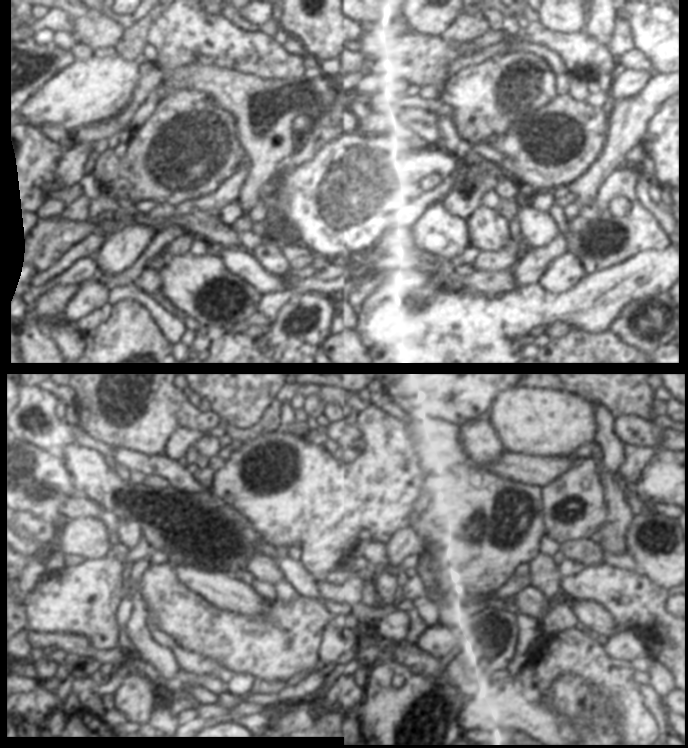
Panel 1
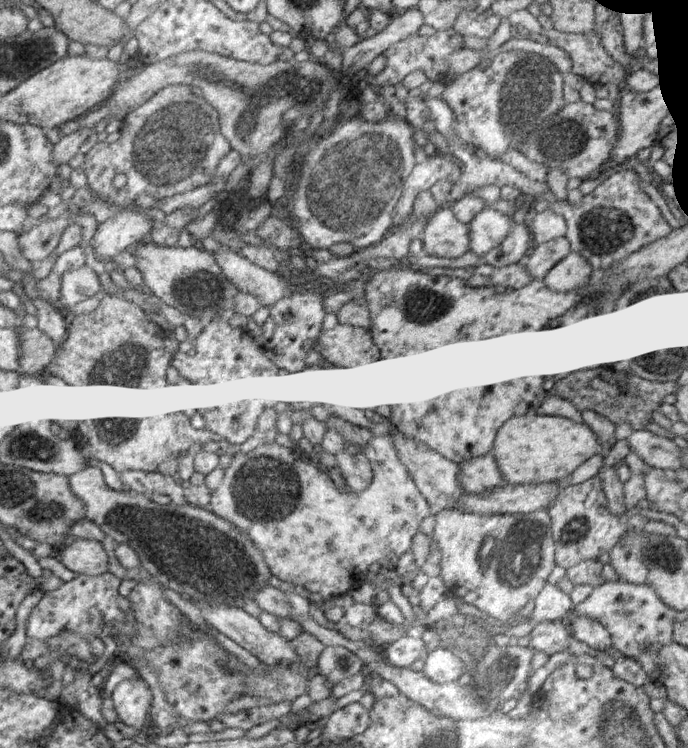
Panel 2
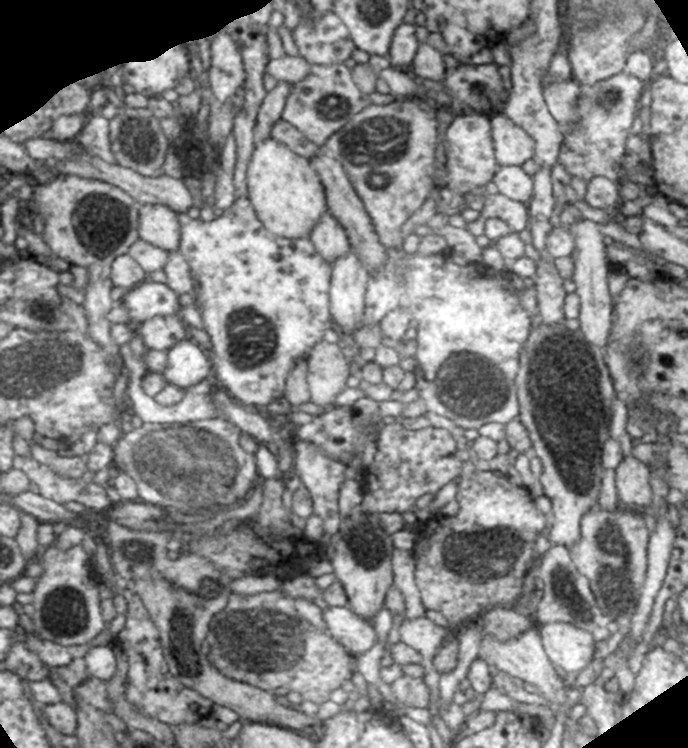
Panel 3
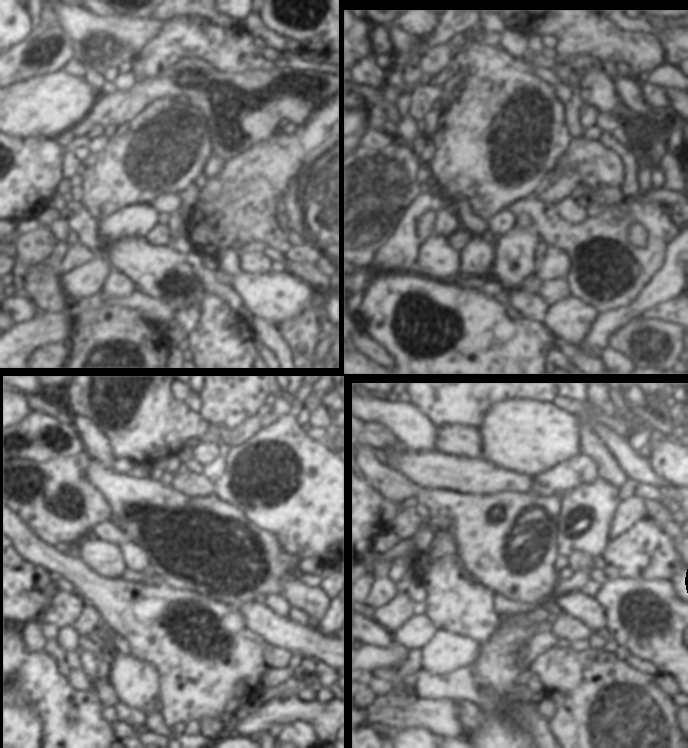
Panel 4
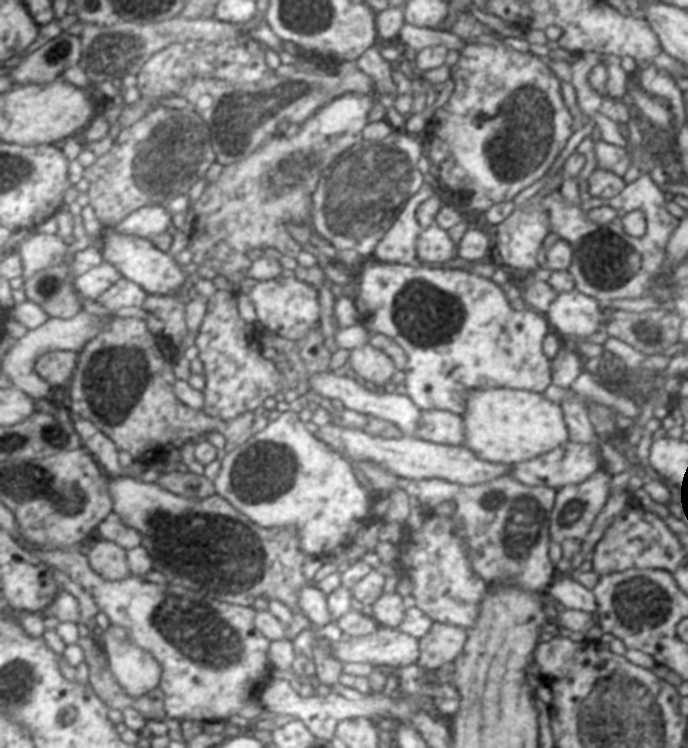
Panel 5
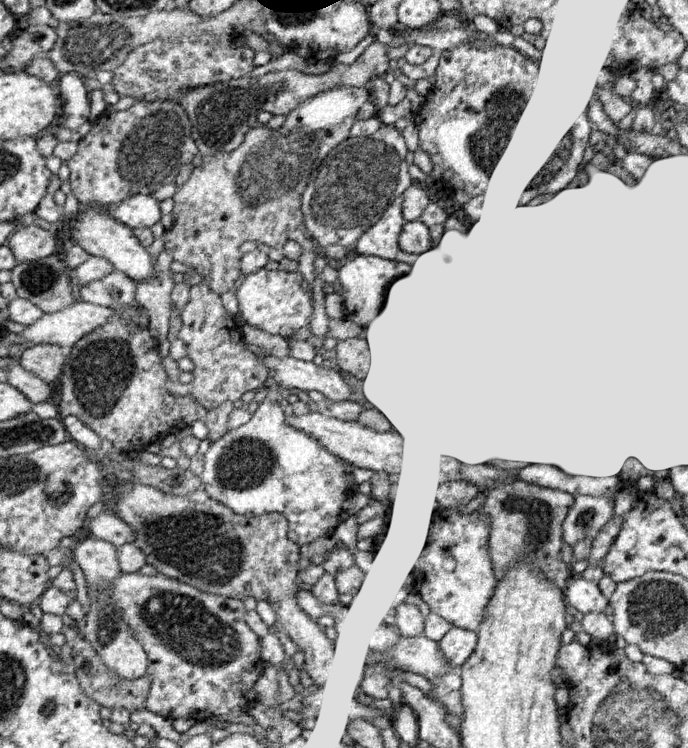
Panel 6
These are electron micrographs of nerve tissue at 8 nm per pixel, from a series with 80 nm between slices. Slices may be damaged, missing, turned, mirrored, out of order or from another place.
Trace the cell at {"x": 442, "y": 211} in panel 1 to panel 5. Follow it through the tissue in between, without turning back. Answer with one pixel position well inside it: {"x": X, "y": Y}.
{"x": 435, "y": 248}

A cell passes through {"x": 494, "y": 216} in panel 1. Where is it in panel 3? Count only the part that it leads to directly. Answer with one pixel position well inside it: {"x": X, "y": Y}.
{"x": 160, "y": 333}

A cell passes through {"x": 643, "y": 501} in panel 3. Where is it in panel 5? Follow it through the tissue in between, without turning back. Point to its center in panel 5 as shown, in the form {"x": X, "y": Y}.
{"x": 109, "y": 560}

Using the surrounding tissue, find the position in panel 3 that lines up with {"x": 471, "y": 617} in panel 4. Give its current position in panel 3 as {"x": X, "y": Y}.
{"x": 471, "y": 143}

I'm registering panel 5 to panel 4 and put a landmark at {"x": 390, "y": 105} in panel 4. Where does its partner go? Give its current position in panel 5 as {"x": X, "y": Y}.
{"x": 391, "y": 95}

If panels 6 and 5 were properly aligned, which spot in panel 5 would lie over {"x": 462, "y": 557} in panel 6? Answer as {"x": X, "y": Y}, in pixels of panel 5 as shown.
{"x": 447, "y": 551}

